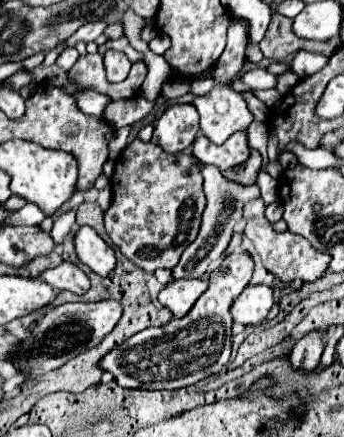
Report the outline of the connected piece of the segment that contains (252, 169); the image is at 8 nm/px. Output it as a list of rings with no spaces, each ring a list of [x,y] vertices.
[[[252,149],[248,161],[244,161],[244,165],[240,165],[240,167],[236,165],[236,169],[226,169],[224,177],[232,179],[232,181],[238,181],[242,185],[252,185],[256,181],[256,175],[258,175],[260,167],[262,167],[262,157],[256,149]]]

